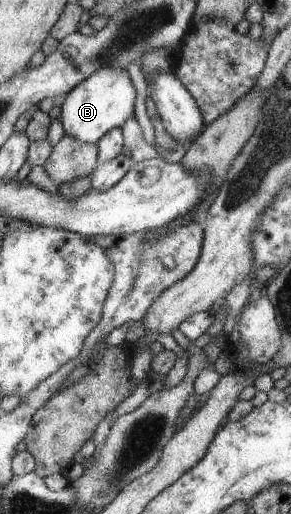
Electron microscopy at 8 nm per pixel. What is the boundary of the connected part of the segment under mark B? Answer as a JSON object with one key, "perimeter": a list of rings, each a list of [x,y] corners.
{"perimeter":[[[100,67],[66,94],[58,121],[62,125],[64,135],[72,137],[72,141],[76,139],[80,143],[95,145],[104,133],[121,127],[128,117],[134,116],[134,101],[135,89],[127,71]]]}

